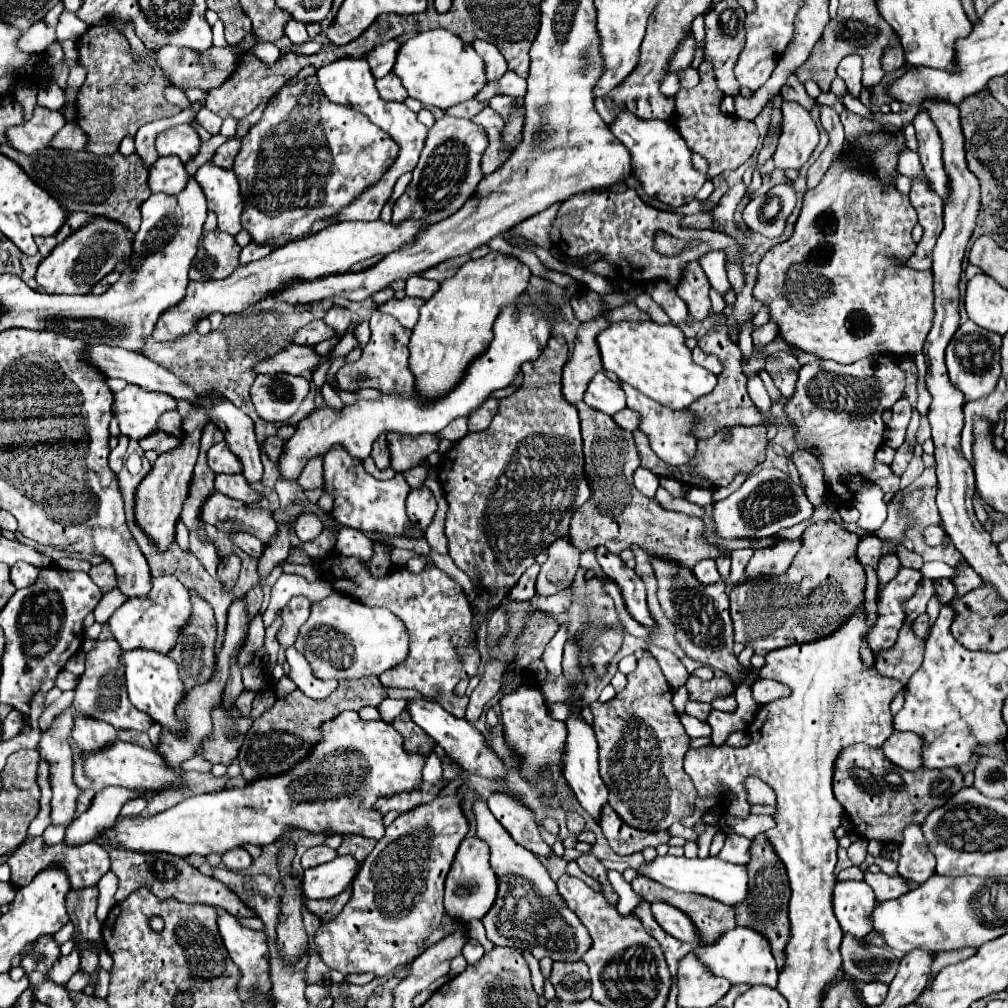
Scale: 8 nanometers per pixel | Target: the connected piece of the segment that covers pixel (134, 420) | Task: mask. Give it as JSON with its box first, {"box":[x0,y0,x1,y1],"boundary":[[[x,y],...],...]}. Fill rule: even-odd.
{"box":[112,385,178,441],"boundary":[[[128,385],[114,397],[112,411],[120,423],[120,431],[138,441],[158,433],[160,415],[178,407],[172,397],[164,393],[148,393],[138,385]]]}

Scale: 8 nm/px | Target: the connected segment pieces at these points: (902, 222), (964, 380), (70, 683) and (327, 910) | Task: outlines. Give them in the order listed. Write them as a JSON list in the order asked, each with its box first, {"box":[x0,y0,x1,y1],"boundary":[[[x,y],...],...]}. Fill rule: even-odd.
[{"box":[754,149,934,363],"boundary":[[[842,149],[842,153],[836,155],[836,159],[832,161],[832,165],[826,171],[824,179],[814,189],[806,191],[804,203],[802,203],[802,213],[800,213],[800,217],[796,221],[792,237],[786,243],[776,245],[774,249],[770,249],[764,255],[764,259],[762,259],[760,267],[758,267],[760,273],[758,273],[758,281],[756,281],[756,287],[754,287],[754,297],[770,307],[770,319],[774,323],[778,323],[782,337],[790,345],[794,345],[796,349],[800,349],[804,353],[812,353],[812,355],[818,355],[822,359],[832,359],[836,363],[854,363],[854,361],[860,361],[860,359],[870,357],[874,353],[892,353],[892,355],[898,355],[898,357],[916,355],[916,353],[922,351],[924,339],[926,339],[926,335],[930,331],[932,317],[934,317],[934,309],[932,309],[932,301],[934,301],[932,271],[914,271],[914,269],[908,269],[902,264],[902,261],[912,256],[916,249],[917,245],[912,239],[912,227],[916,223],[918,223],[916,221],[916,211],[910,205],[908,195],[902,195],[894,187],[894,183],[882,185],[878,181],[878,177],[874,177],[874,173],[870,173],[870,169],[862,169],[862,171],[854,169],[854,165],[846,163],[846,151]]]},{"box":[946,321,1002,401],"boundary":[[[972,321],[962,323],[958,327],[958,331],[954,333],[954,337],[946,349],[946,367],[950,373],[952,385],[964,393],[966,401],[980,399],[994,391],[998,377],[1000,377],[1000,345],[1002,345],[1000,335],[980,329]]]},{"box":[55,669,79,691],"boundary":[[[63,669],[56,677],[55,686],[62,691],[73,690],[77,687],[79,677]]]},{"box":[306,891,352,923],"boundary":[[[346,891],[346,893],[340,893],[340,895],[332,897],[332,899],[322,899],[322,901],[312,901],[312,899],[308,899],[308,901],[306,901],[306,907],[308,907],[308,911],[314,913],[322,923],[326,923],[326,921],[332,921],[332,919],[340,913],[340,909],[348,903],[350,895],[352,895],[352,893]]]}]

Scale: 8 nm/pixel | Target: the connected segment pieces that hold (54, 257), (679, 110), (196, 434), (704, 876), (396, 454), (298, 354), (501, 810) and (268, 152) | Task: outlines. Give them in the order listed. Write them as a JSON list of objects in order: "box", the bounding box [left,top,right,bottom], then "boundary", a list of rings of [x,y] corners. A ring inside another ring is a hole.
[{"box":[36,217,132,295],"boundary":[[[96,217],[94,223],[88,223],[74,235],[70,235],[64,243],[60,243],[40,265],[36,271],[38,291],[50,295],[86,295],[92,287],[106,277],[118,261],[124,261],[132,251],[132,233],[106,217]]]},{"box":[672,63,760,177],"boundary":[[[702,63],[698,67],[700,83],[690,91],[680,91],[676,95],[676,109],[672,115],[672,125],[678,129],[682,139],[686,141],[692,153],[702,155],[708,161],[708,177],[716,177],[722,171],[738,169],[746,163],[758,147],[760,133],[752,121],[738,119],[734,115],[724,115],[720,111],[720,103],[724,93],[716,85],[714,67],[710,63]]]},{"box":[134,407,208,553],"boundary":[[[192,407],[190,417],[184,419],[186,435],[182,437],[182,447],[178,447],[172,453],[162,453],[154,461],[152,469],[146,473],[146,477],[140,481],[140,485],[136,489],[136,505],[134,505],[136,525],[150,537],[150,541],[156,545],[156,549],[160,553],[166,551],[168,545],[176,537],[176,523],[180,521],[182,505],[190,493],[192,473],[194,473],[194,465],[196,465],[196,459],[200,453],[200,433],[206,423],[208,423],[206,409]]]},{"box":[640,857,748,905],"boundary":[[[656,857],[652,863],[644,863],[640,869],[642,875],[662,883],[664,887],[670,887],[674,891],[682,891],[682,893],[698,893],[698,895],[706,895],[710,899],[716,899],[724,905],[740,905],[746,899],[748,893],[748,873],[744,865],[736,865],[736,863],[728,863],[722,861],[718,857],[706,857],[706,859],[686,859],[682,857]]]},{"box":[386,433,440,473],"boundary":[[[388,433],[386,441],[388,441],[390,457],[392,457],[392,469],[398,473],[404,473],[404,471],[416,467],[418,461],[436,453],[438,445],[440,445],[438,435],[406,437],[402,433]]]},{"box":[254,345,320,375],"boundary":[[[288,345],[276,355],[260,361],[254,367],[254,373],[256,375],[276,375],[276,373],[302,375],[304,371],[312,371],[318,365],[318,361],[320,361],[320,355],[316,355],[310,347]]]},{"box":[488,793,554,859],"boundary":[[[492,793],[488,799],[488,809],[518,845],[532,851],[540,859],[554,855],[552,847],[538,835],[532,811],[526,809],[518,799],[506,793]]]},{"box":[234,77,398,247],"boundary":[[[306,77],[304,81],[300,81],[300,83],[292,85],[292,87],[284,87],[276,97],[270,99],[270,103],[268,103],[268,107],[266,107],[266,111],[264,111],[260,123],[256,123],[256,125],[250,129],[250,133],[242,139],[242,149],[240,149],[240,153],[236,155],[236,161],[234,161],[234,173],[236,173],[236,177],[238,177],[238,181],[240,181],[242,189],[244,189],[244,193],[246,193],[246,197],[248,197],[248,199],[246,199],[246,209],[244,209],[244,213],[242,213],[242,227],[246,227],[248,231],[252,231],[250,235],[252,235],[252,241],[256,241],[256,243],[274,241],[274,245],[282,247],[282,245],[286,245],[286,243],[290,243],[290,241],[302,239],[302,237],[308,235],[308,231],[310,231],[310,227],[312,227],[312,223],[314,223],[316,219],[328,219],[328,217],[332,217],[332,215],[338,213],[342,207],[346,207],[350,201],[354,201],[354,197],[358,197],[366,187],[374,185],[374,183],[386,173],[386,169],[394,163],[396,155],[398,155],[398,145],[392,141],[392,137],[390,137],[388,133],[384,133],[382,129],[378,129],[364,113],[354,111],[352,107],[344,107],[344,105],[338,105],[338,103],[332,103],[332,101],[322,93],[322,89],[320,89],[320,85],[318,85],[318,77]]]}]

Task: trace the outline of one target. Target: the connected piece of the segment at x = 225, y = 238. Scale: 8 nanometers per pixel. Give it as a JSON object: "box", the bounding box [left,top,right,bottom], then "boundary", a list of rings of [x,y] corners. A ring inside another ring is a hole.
{"box":[190,231,242,281],"boundary":[[[222,231],[204,233],[200,239],[198,255],[192,261],[190,279],[208,281],[208,279],[228,277],[238,267],[240,249],[242,247],[228,233]]]}

